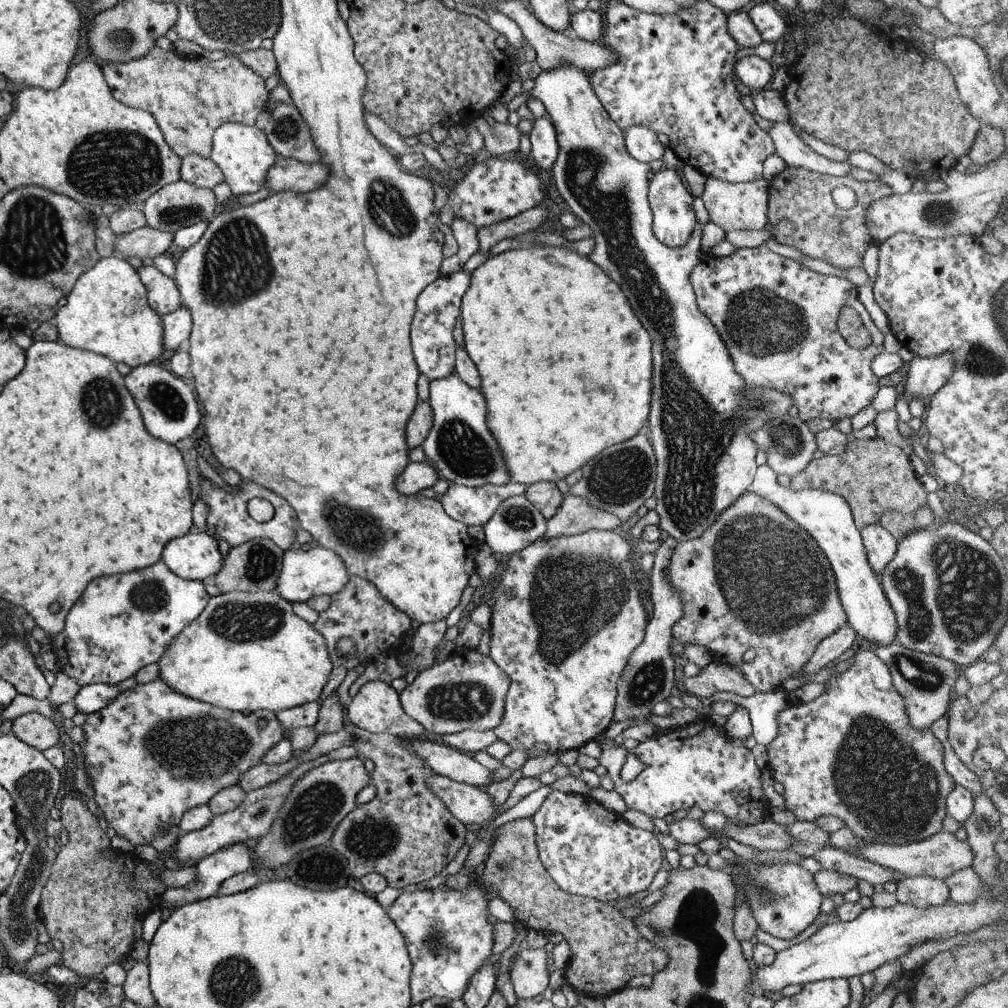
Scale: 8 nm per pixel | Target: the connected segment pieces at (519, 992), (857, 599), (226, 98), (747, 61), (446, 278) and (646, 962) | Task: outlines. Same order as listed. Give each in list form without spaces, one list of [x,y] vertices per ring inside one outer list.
[[[523,946],[518,952],[513,966],[511,966],[510,982],[513,986],[514,994],[517,999],[535,999],[537,994],[541,994],[547,988],[549,955],[542,949],[528,950]]]
[[[766,464],[756,467],[748,490],[780,508],[791,520],[808,532],[824,552],[834,574],[836,591],[846,622],[853,629],[854,634],[873,642],[876,648],[890,645],[896,638],[896,618],[874,570],[868,563],[866,550],[859,531],[855,529],[845,499],[821,489],[794,491],[789,487],[783,488],[775,481],[776,475]]]
[[[155,46],[144,57],[124,63],[105,63],[100,69],[113,98],[125,106],[151,114],[167,146],[180,159],[187,155],[209,158],[213,131],[223,123],[243,123],[253,126],[255,118],[262,112],[261,109],[269,96],[269,92],[265,90],[264,80],[249,70],[237,56],[229,54],[218,60],[191,58],[177,53],[172,48],[164,51]]]
[[[756,55],[742,56],[734,62],[733,70],[739,82],[752,93],[764,89],[772,79],[771,64]]]
[[[463,268],[460,271],[447,273],[445,275],[439,273],[439,276],[433,280],[432,283],[425,286],[415,299],[415,310],[410,320],[411,326],[409,331],[411,350],[419,374],[427,376],[429,381],[446,377],[449,373],[454,372],[454,348],[456,346],[451,331],[453,330],[455,318],[460,316],[460,300],[465,290],[467,290],[470,274],[470,272],[465,272]]]
[[[530,818],[514,819],[498,826],[492,834],[490,849],[485,857],[482,868],[478,871],[477,880],[487,892],[487,888],[497,890],[499,897],[512,909],[513,916],[524,927],[539,930],[543,934],[559,932],[562,939],[569,945],[572,951],[570,968],[563,970],[566,984],[579,994],[587,997],[605,998],[612,992],[622,989],[627,981],[637,974],[653,976],[659,972],[666,963],[667,955],[645,940],[645,937],[637,932],[632,919],[619,914],[613,904],[601,902],[581,895],[572,895],[561,890],[554,880],[547,874],[538,857],[535,844],[535,831]]]

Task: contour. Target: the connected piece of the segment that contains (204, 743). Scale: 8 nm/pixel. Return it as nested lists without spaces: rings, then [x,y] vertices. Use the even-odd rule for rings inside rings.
[[[157,678],[154,681],[135,685],[126,691],[121,691],[111,702],[107,703],[101,710],[85,715],[85,720],[80,726],[84,734],[84,740],[80,746],[79,752],[83,756],[83,772],[87,778],[87,782],[91,785],[92,799],[96,806],[103,813],[105,822],[113,828],[117,836],[125,838],[131,846],[141,846],[141,844],[149,845],[157,835],[162,836],[167,833],[170,828],[179,826],[180,818],[185,811],[193,807],[207,805],[208,800],[221,789],[237,785],[240,775],[246,770],[262,762],[263,755],[283,738],[283,728],[277,722],[277,717],[274,712],[267,712],[257,709],[255,712],[242,713],[239,711],[230,711],[221,707],[190,699],[182,694],[171,691],[161,679]],[[263,720],[265,724],[258,726],[257,722]]]

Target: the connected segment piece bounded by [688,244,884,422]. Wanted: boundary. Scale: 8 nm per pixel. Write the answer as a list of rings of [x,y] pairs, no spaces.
[[[739,247],[724,257],[704,256],[688,276],[697,308],[717,329],[746,388],[765,387],[784,392],[794,400],[799,420],[841,420],[851,418],[867,406],[877,392],[878,378],[872,373],[872,360],[883,351],[884,335],[873,326],[873,342],[864,349],[851,348],[837,330],[840,311],[857,299],[856,287],[843,277],[813,272],[798,260],[773,253],[765,247]]]

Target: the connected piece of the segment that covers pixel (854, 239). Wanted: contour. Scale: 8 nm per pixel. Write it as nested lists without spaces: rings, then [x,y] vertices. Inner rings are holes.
[[[787,167],[768,180],[768,211],[767,220],[773,225],[776,220],[787,219],[793,225],[793,232],[789,236],[776,234],[773,238],[776,242],[794,246],[801,250],[809,259],[822,260],[824,263],[837,268],[846,269],[853,266],[861,266],[862,256],[867,247],[873,243],[870,228],[866,223],[866,210],[873,201],[878,201],[893,195],[892,190],[881,181],[857,181],[851,177],[834,177],[831,175],[814,173],[806,168]],[[847,186],[855,194],[854,206],[848,210],[841,209],[831,199],[831,191],[834,188]]]

